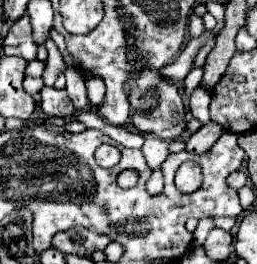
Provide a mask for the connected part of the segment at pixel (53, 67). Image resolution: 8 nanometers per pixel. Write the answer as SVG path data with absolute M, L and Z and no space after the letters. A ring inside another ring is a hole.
M51 38L46 40L46 50L48 50L48 54L50 54L50 56L48 56L46 70L44 70L42 78L44 78L44 84L46 84L46 86L54 86L54 82L56 82L58 74L62 74L62 70L64 70L66 66L64 66L62 54L58 52L58 48L56 48L56 44L52 42Z

